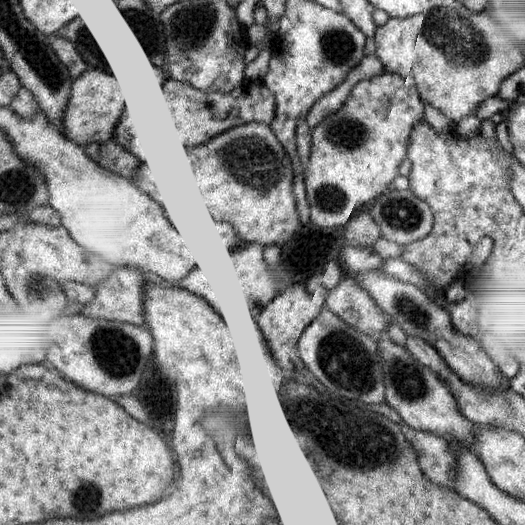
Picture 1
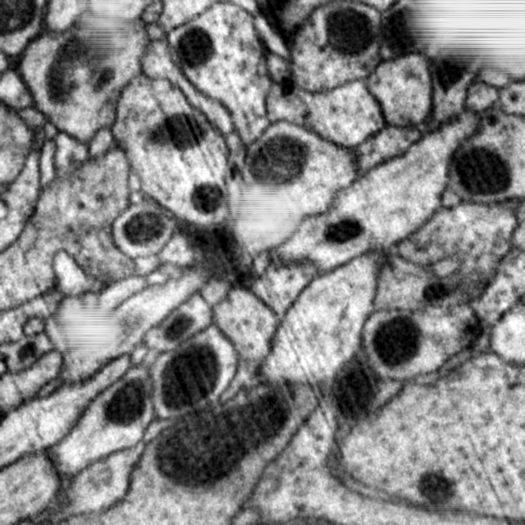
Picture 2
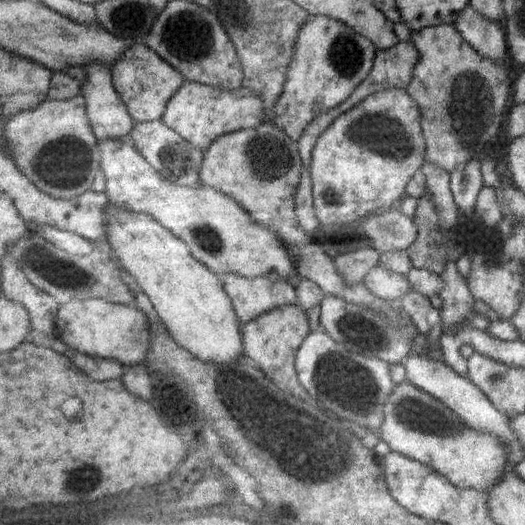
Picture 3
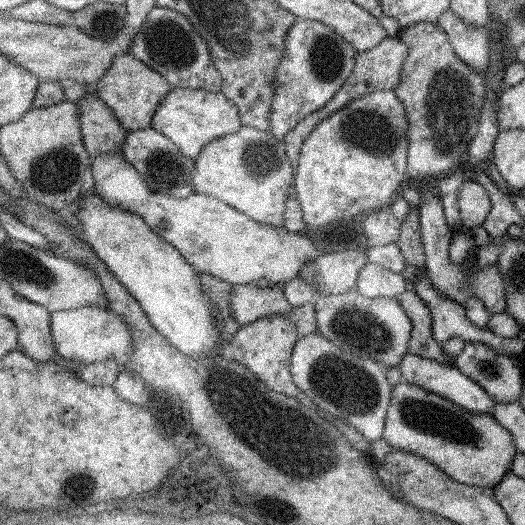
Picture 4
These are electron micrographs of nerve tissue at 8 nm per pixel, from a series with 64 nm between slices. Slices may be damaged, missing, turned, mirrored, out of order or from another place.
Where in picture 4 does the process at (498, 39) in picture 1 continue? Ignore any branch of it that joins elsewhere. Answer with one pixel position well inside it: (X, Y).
(445, 97)

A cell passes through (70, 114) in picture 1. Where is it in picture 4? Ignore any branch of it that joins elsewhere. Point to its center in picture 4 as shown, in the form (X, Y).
(134, 90)

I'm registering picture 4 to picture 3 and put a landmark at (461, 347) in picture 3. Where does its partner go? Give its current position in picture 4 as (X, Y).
(455, 342)

